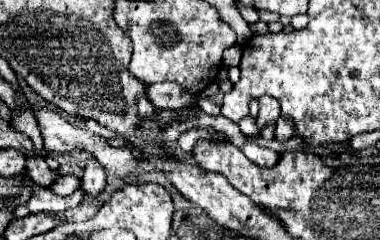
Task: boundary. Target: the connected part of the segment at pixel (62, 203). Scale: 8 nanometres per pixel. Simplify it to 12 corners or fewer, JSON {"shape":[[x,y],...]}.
{"shape":[[39,187],[27,207],[31,213],[63,213],[77,207],[85,193],[61,197]]}

